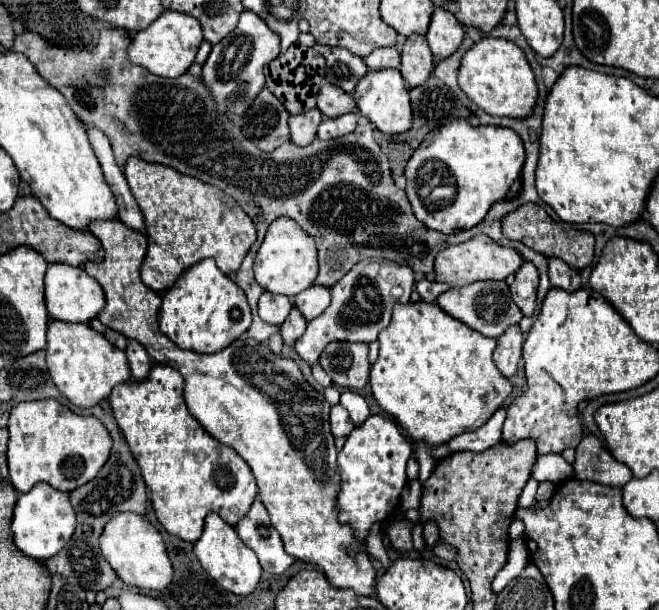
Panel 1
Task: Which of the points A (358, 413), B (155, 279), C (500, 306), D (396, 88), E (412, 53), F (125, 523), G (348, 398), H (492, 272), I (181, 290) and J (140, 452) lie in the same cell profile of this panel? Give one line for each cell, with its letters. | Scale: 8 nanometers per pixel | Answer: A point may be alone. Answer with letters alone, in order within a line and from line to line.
A G
B
C
D
E
F
H
I
J

